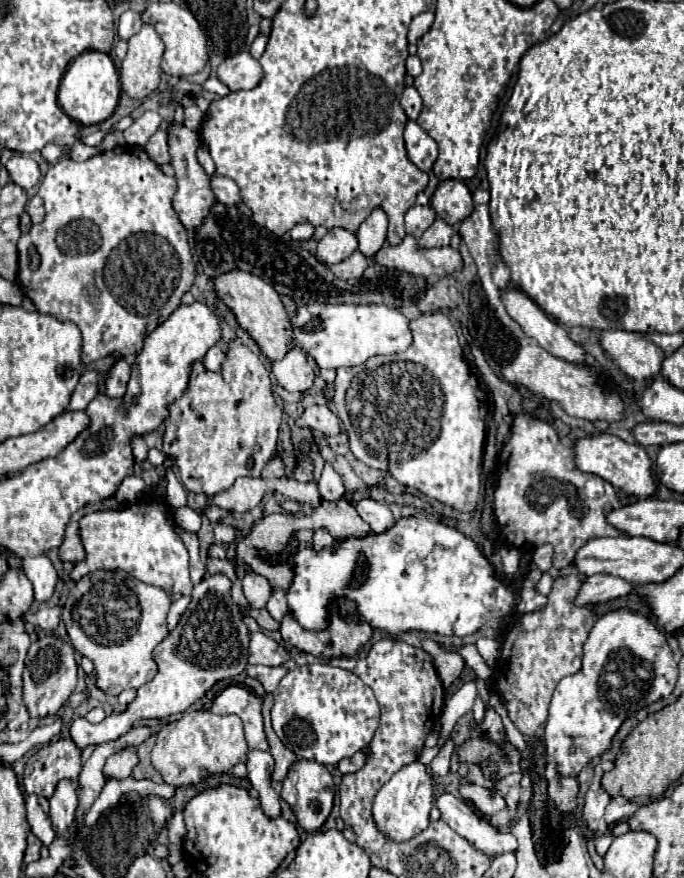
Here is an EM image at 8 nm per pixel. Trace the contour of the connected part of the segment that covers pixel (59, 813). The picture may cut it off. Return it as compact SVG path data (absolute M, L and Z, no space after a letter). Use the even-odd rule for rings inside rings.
M63 778L59 780L53 796L49 798L51 802L51 820L53 820L53 828L59 836L63 836L73 818L75 818L75 808L77 808L77 788L73 786L71 780Z

